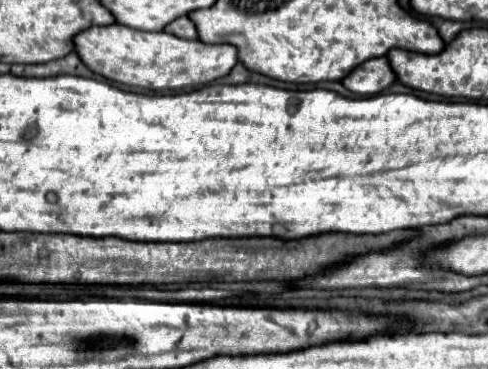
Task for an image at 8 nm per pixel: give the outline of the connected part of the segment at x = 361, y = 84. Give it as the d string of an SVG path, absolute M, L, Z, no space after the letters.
M387 57L371 59L353 69L345 79L343 85L357 93L357 95L377 95L385 91L395 81L395 73L389 65Z

